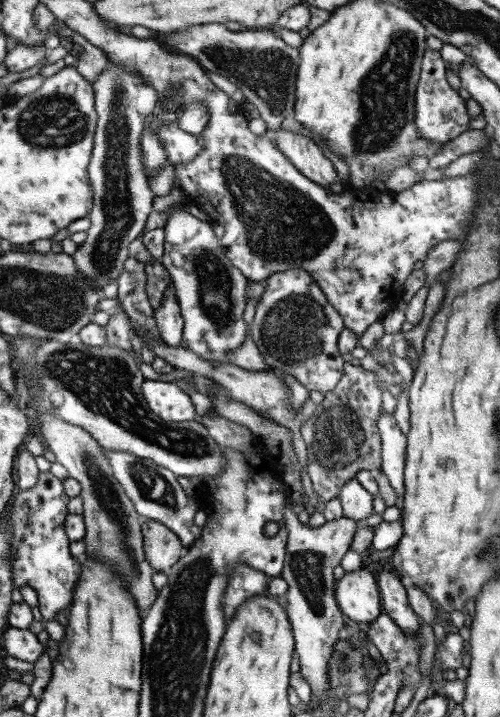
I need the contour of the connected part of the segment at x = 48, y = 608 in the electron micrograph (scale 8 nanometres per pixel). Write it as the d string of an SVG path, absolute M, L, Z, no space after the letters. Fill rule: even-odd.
M51 471L41 472L40 483L32 490L21 491L11 510L13 520L12 558L15 585L33 586L41 600L40 610L45 622L58 618L64 610L68 616L73 605L78 583L83 575L83 562L70 554L72 544L67 521L71 496L66 492L65 482Z

